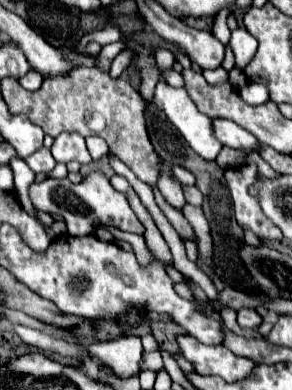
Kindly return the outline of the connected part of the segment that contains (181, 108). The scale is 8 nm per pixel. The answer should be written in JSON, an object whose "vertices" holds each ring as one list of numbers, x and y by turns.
{"vertices":[[159,80,155,88,155,100,161,104,169,122,181,132,187,144,203,158,215,160,223,144,213,134,213,122,197,110,185,88,171,88]]}

